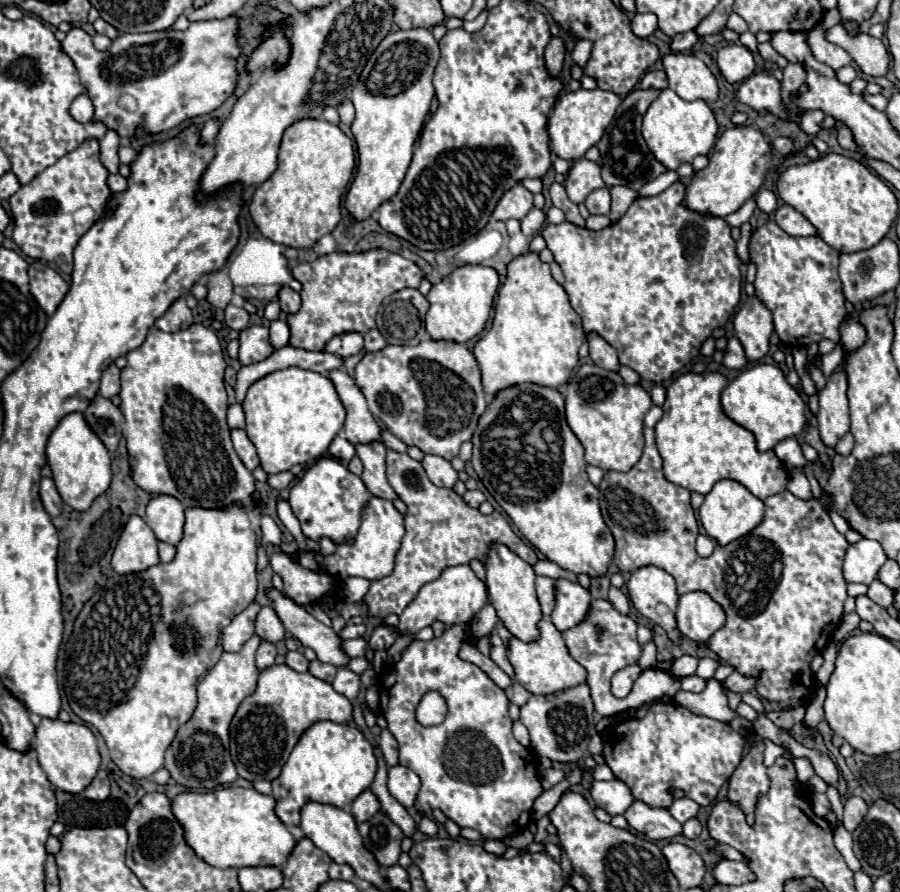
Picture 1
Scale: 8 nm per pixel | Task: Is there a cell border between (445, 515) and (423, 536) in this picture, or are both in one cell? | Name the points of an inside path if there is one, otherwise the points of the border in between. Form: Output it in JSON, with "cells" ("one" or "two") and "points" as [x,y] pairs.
{"cells":"one","points":[[420,519]]}

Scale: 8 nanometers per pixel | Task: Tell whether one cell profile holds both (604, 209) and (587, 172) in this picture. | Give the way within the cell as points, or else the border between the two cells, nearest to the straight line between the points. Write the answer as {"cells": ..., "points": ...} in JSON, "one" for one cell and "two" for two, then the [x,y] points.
{"cells":"two","points":[[584,204],[586,198],[589,196],[591,192],[599,188],[605,187]]}

